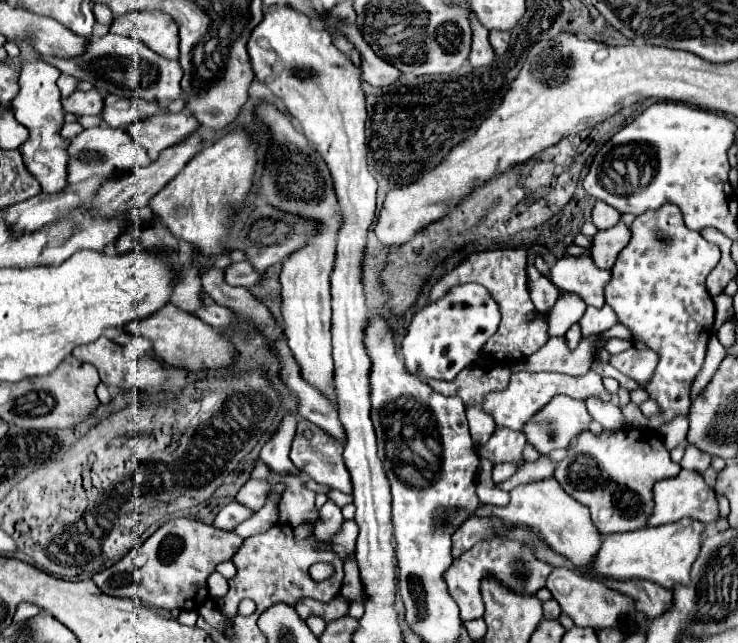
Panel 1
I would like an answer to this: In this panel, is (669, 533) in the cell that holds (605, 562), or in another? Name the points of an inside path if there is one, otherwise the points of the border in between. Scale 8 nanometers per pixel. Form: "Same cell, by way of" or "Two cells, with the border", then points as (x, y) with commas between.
Same cell, by way of (608, 558)

